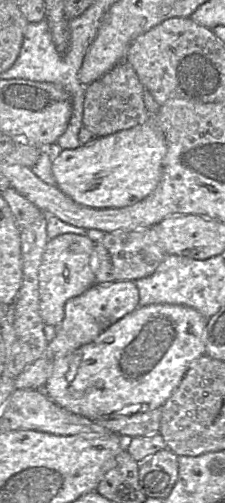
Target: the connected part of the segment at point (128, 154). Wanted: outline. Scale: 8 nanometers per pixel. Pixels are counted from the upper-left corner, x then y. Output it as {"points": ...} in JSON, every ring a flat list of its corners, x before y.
{"points":[[153,117,133,128,98,137,94,142,65,149,52,162,56,186,75,203,95,209,133,205,157,187,166,154,165,140]]}

